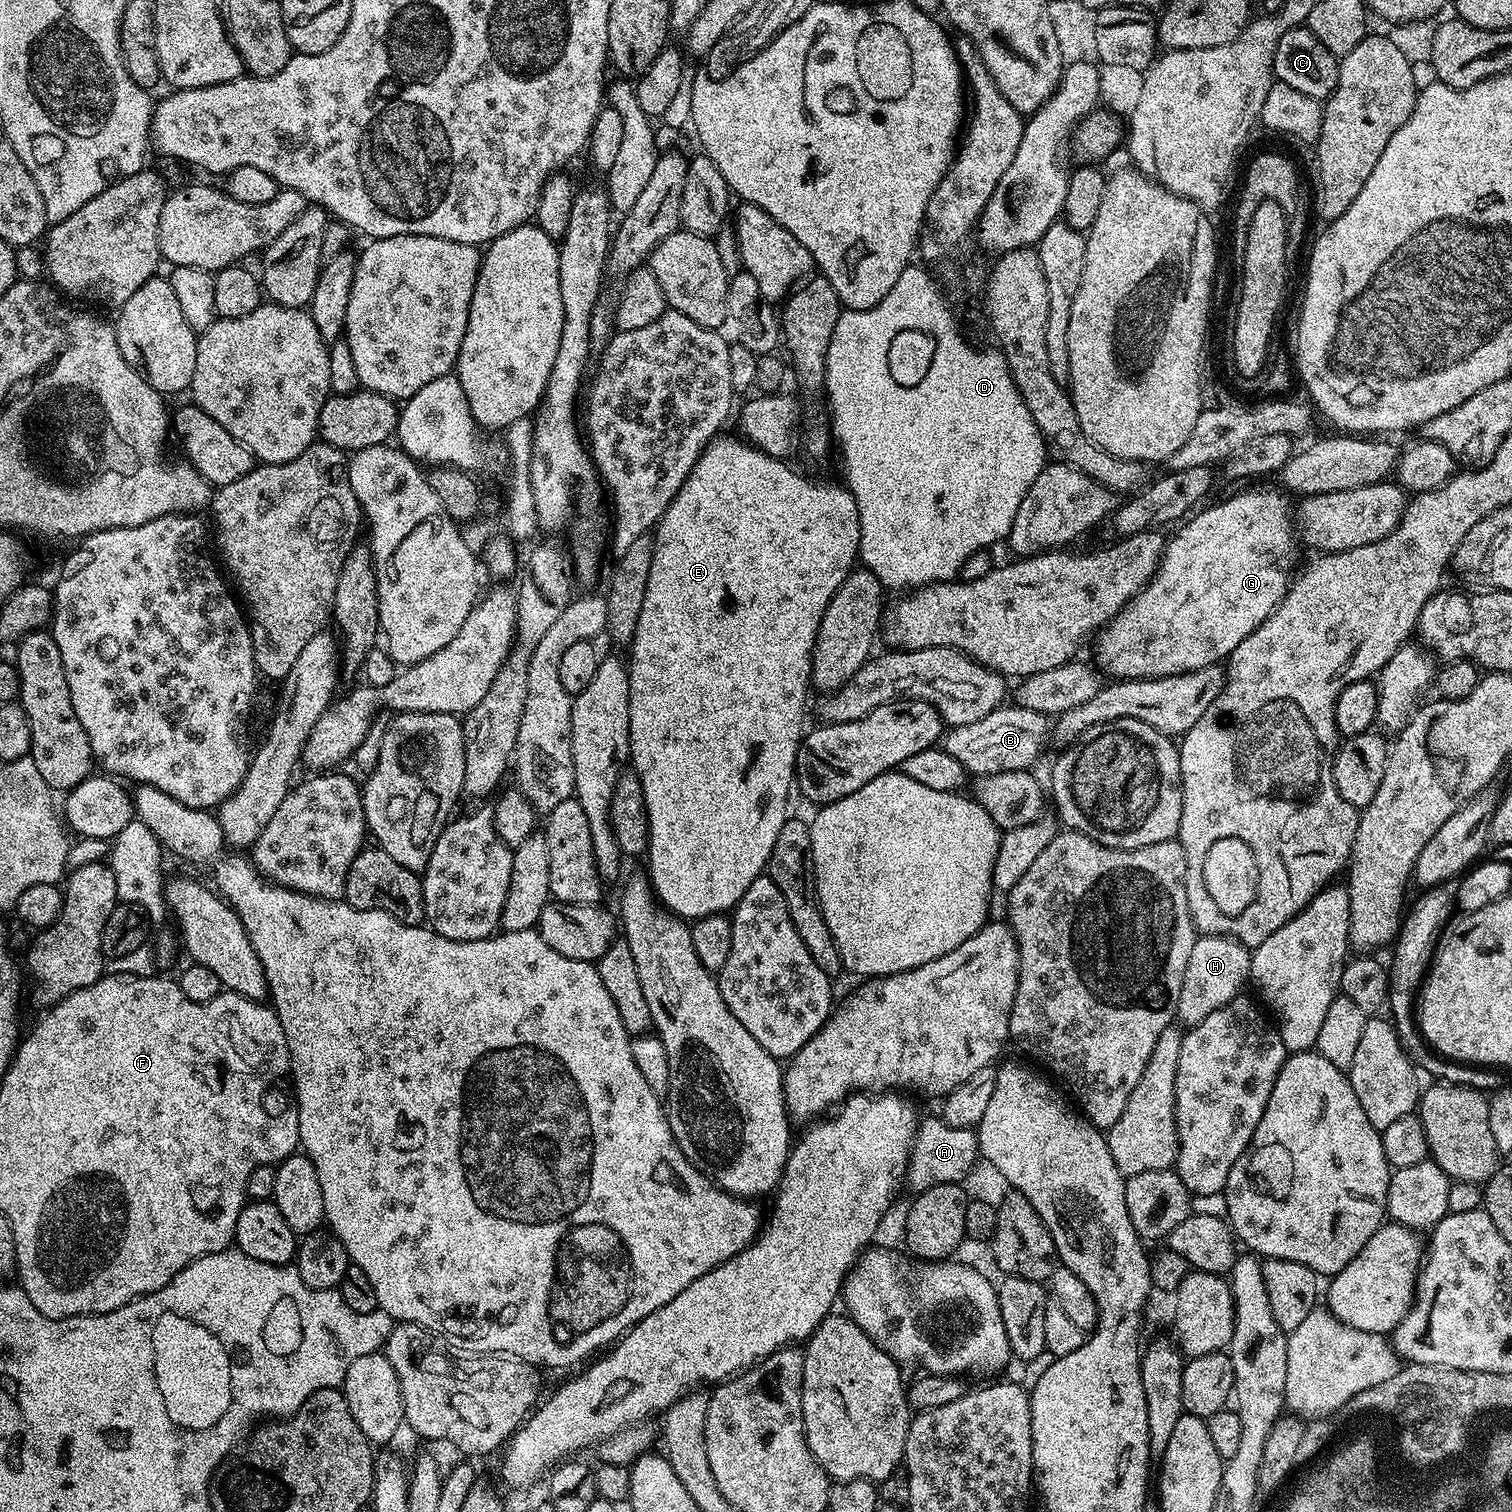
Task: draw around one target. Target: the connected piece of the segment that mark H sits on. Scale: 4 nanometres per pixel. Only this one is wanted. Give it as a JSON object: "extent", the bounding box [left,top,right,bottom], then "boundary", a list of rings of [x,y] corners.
{"extent":[1176,935,1251,1026],"boundary":[[[1197,935],[1194,950],[1190,950],[1190,962],[1186,962],[1186,974],[1182,974],[1182,990],[1178,990],[1176,1020],[1184,1026],[1197,1024],[1214,1014],[1214,1010],[1237,999],[1241,995],[1240,987],[1249,983],[1251,965],[1250,949],[1234,937]]]}

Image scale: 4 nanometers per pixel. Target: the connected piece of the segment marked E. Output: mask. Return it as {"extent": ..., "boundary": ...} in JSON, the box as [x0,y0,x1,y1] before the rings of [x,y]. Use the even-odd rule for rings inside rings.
{"extent":[627,435,860,922],"boundary":[[[717,435],[709,441],[696,459],[686,482],[682,482],[674,502],[670,502],[654,529],[654,558],[650,562],[650,578],[646,581],[646,598],[642,602],[642,614],[638,614],[638,630],[634,630],[630,645],[632,660],[627,661],[630,678],[628,755],[634,758],[630,768],[642,782],[648,810],[646,875],[657,901],[673,916],[679,916],[685,922],[731,913],[742,894],[750,890],[750,882],[765,875],[778,830],[782,830],[790,818],[788,795],[794,792],[796,755],[805,731],[804,703],[810,693],[812,651],[816,645],[818,626],[832,595],[854,570],[860,550],[860,519],[856,497],[843,483],[815,484],[792,472],[791,466],[784,464],[788,462],[783,459],[766,454],[743,438],[724,435]]]}

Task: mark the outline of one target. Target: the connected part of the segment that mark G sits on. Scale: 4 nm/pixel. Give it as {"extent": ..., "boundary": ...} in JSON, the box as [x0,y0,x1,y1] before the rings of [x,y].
{"extent":[1095,486,1298,680],"boundary":[[[1273,486],[1273,488],[1252,488],[1249,492],[1240,492],[1237,496],[1222,501],[1221,504],[1212,504],[1209,508],[1201,507],[1195,514],[1189,515],[1175,529],[1177,532],[1173,536],[1167,537],[1164,553],[1156,568],[1156,573],[1152,575],[1152,581],[1109,622],[1107,628],[1095,637],[1095,667],[1101,673],[1107,674],[1109,672],[1109,677],[1117,680],[1145,680],[1146,678],[1166,678],[1174,674],[1186,674],[1194,670],[1202,670],[1211,664],[1220,664],[1227,661],[1228,655],[1234,650],[1234,646],[1238,646],[1238,642],[1242,642],[1242,638],[1246,638],[1262,622],[1266,622],[1266,618],[1270,618],[1270,614],[1280,605],[1282,598],[1288,593],[1288,585],[1294,575],[1294,569],[1297,567],[1296,548],[1298,549],[1298,544],[1294,539],[1294,508],[1291,503],[1288,505],[1287,498],[1289,499],[1276,486]]]}

